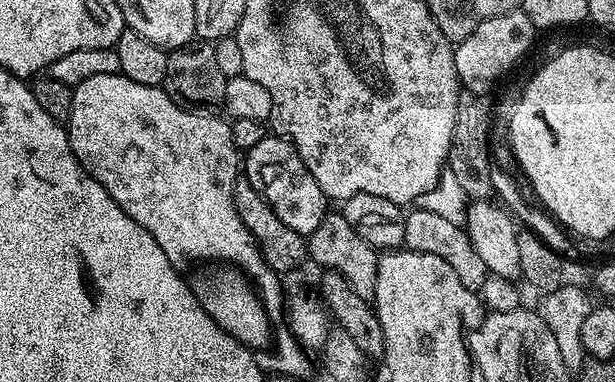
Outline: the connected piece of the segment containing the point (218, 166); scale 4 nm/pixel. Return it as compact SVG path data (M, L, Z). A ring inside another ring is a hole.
M120 71L112 75L92 75L92 79L84 79L84 83L73 86L73 90L72 111L64 123L64 128L70 136L72 151L78 156L80 164L90 172L92 179L96 179L96 183L100 183L100 187L104 187L104 191L108 191L108 195L112 195L112 199L116 199L118 206L132 219L136 219L136 223L140 223L140 227L144 227L144 231L148 231L148 235L152 235L152 239L156 239L156 243L160 243L160 251L164 251L164 255L168 255L168 259L174 266L194 265L197 261L229 263L246 277L262 281L262 289L266 289L266 301L270 301L270 309L274 309L274 313L278 313L278 290L284 287L283 278L264 263L262 252L259 251L248 227L244 227L244 219L240 219L234 206L234 184L240 176L240 151L232 143L230 121L221 116L219 116L220 118L210 117L214 115L206 111L195 111L193 108L183 107L169 97L165 88L136 83Z

